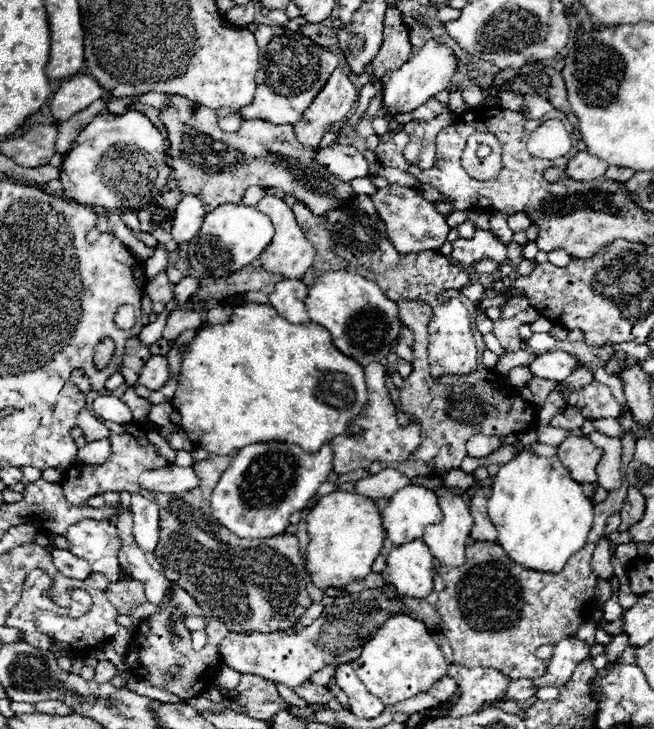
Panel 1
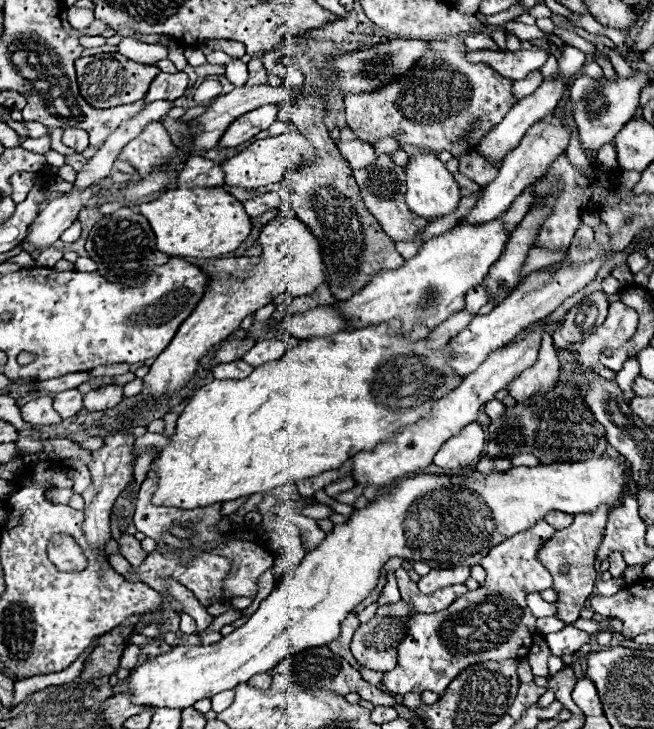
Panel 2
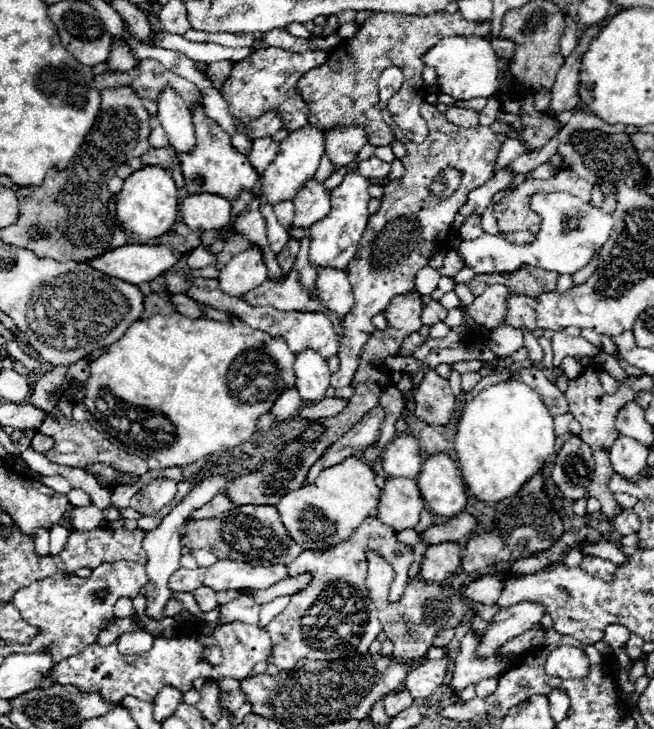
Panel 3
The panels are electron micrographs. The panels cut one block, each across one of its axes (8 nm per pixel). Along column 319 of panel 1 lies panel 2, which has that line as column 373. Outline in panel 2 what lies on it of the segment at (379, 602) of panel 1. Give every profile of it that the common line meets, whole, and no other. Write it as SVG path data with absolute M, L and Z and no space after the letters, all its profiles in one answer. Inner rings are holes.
M376 616L368 624L362 624L358 628L358 632L354 634L352 646L350 646L350 650L352 650L354 658L356 658L356 666L378 670L378 672L392 670L396 666L396 646L406 636L406 626L408 626L408 618L402 618L402 616L400 618Z

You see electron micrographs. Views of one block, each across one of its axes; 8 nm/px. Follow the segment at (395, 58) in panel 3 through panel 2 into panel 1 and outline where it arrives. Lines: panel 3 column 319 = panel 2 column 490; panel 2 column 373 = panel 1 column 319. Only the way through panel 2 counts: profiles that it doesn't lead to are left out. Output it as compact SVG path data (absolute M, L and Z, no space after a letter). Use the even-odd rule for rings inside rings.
M338 66L328 78L326 86L318 92L314 102L304 110L302 118L294 124L296 140L304 146L316 148L322 136L356 106L358 90Z

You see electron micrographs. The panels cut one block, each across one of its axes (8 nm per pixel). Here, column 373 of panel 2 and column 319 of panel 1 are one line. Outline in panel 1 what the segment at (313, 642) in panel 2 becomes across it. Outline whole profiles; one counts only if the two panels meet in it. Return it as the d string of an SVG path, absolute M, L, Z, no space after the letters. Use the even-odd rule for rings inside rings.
M336 490L322 496L306 518L310 542L306 546L306 570L312 584L322 592L328 588L342 588L348 582L366 578L372 572L372 564L382 550L386 536L382 518L376 504L356 492Z

